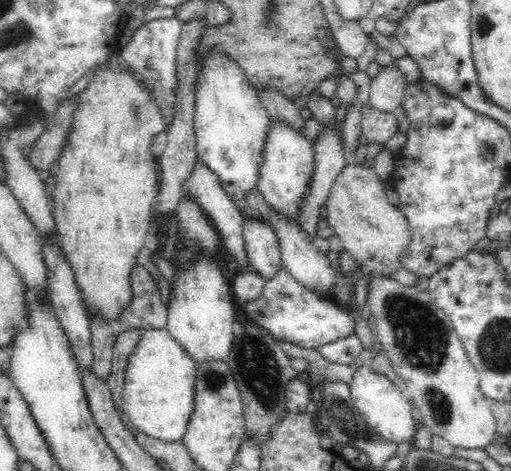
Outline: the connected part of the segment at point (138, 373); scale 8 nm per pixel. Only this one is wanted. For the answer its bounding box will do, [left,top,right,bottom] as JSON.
[122,328,196,442]

